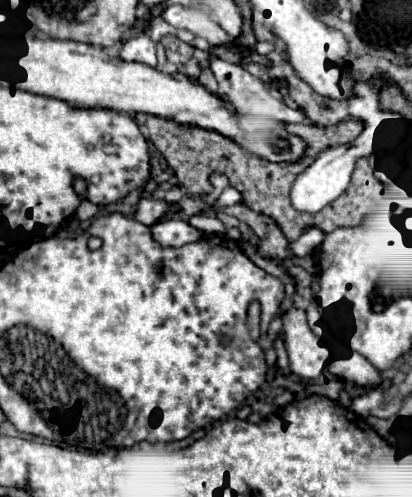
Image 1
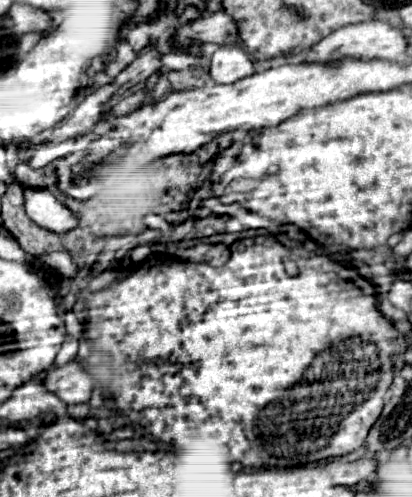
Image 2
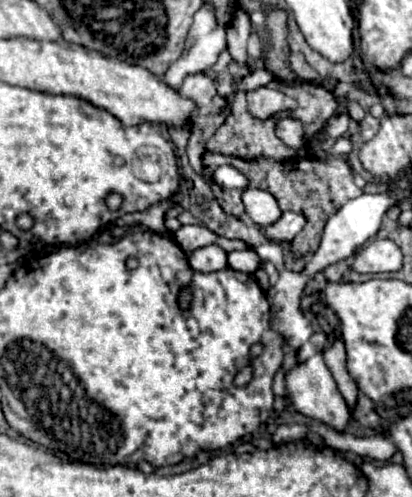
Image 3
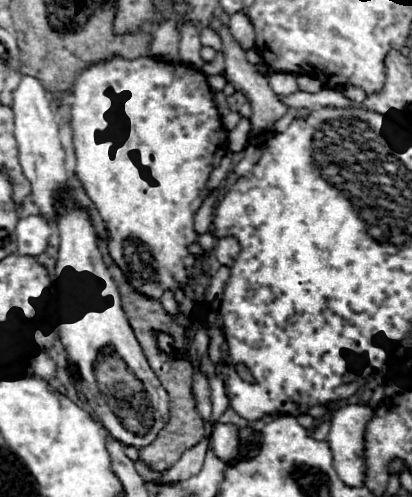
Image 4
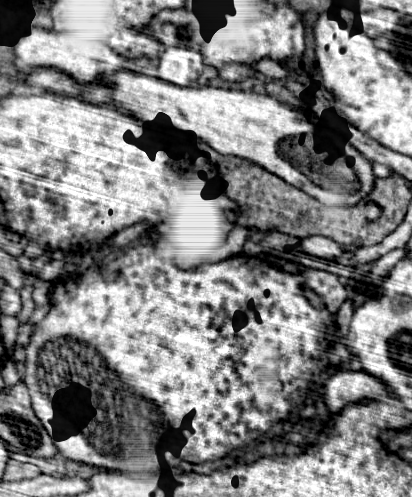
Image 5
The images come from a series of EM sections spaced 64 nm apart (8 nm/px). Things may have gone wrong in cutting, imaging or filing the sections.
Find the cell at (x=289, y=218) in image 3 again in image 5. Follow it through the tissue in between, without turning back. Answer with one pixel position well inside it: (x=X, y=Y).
(x=235, y=241)

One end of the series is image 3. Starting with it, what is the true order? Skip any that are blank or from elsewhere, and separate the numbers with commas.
3, 1, 2, 5, 4

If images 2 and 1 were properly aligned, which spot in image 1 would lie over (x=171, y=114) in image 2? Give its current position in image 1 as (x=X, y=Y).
(x=199, y=93)

